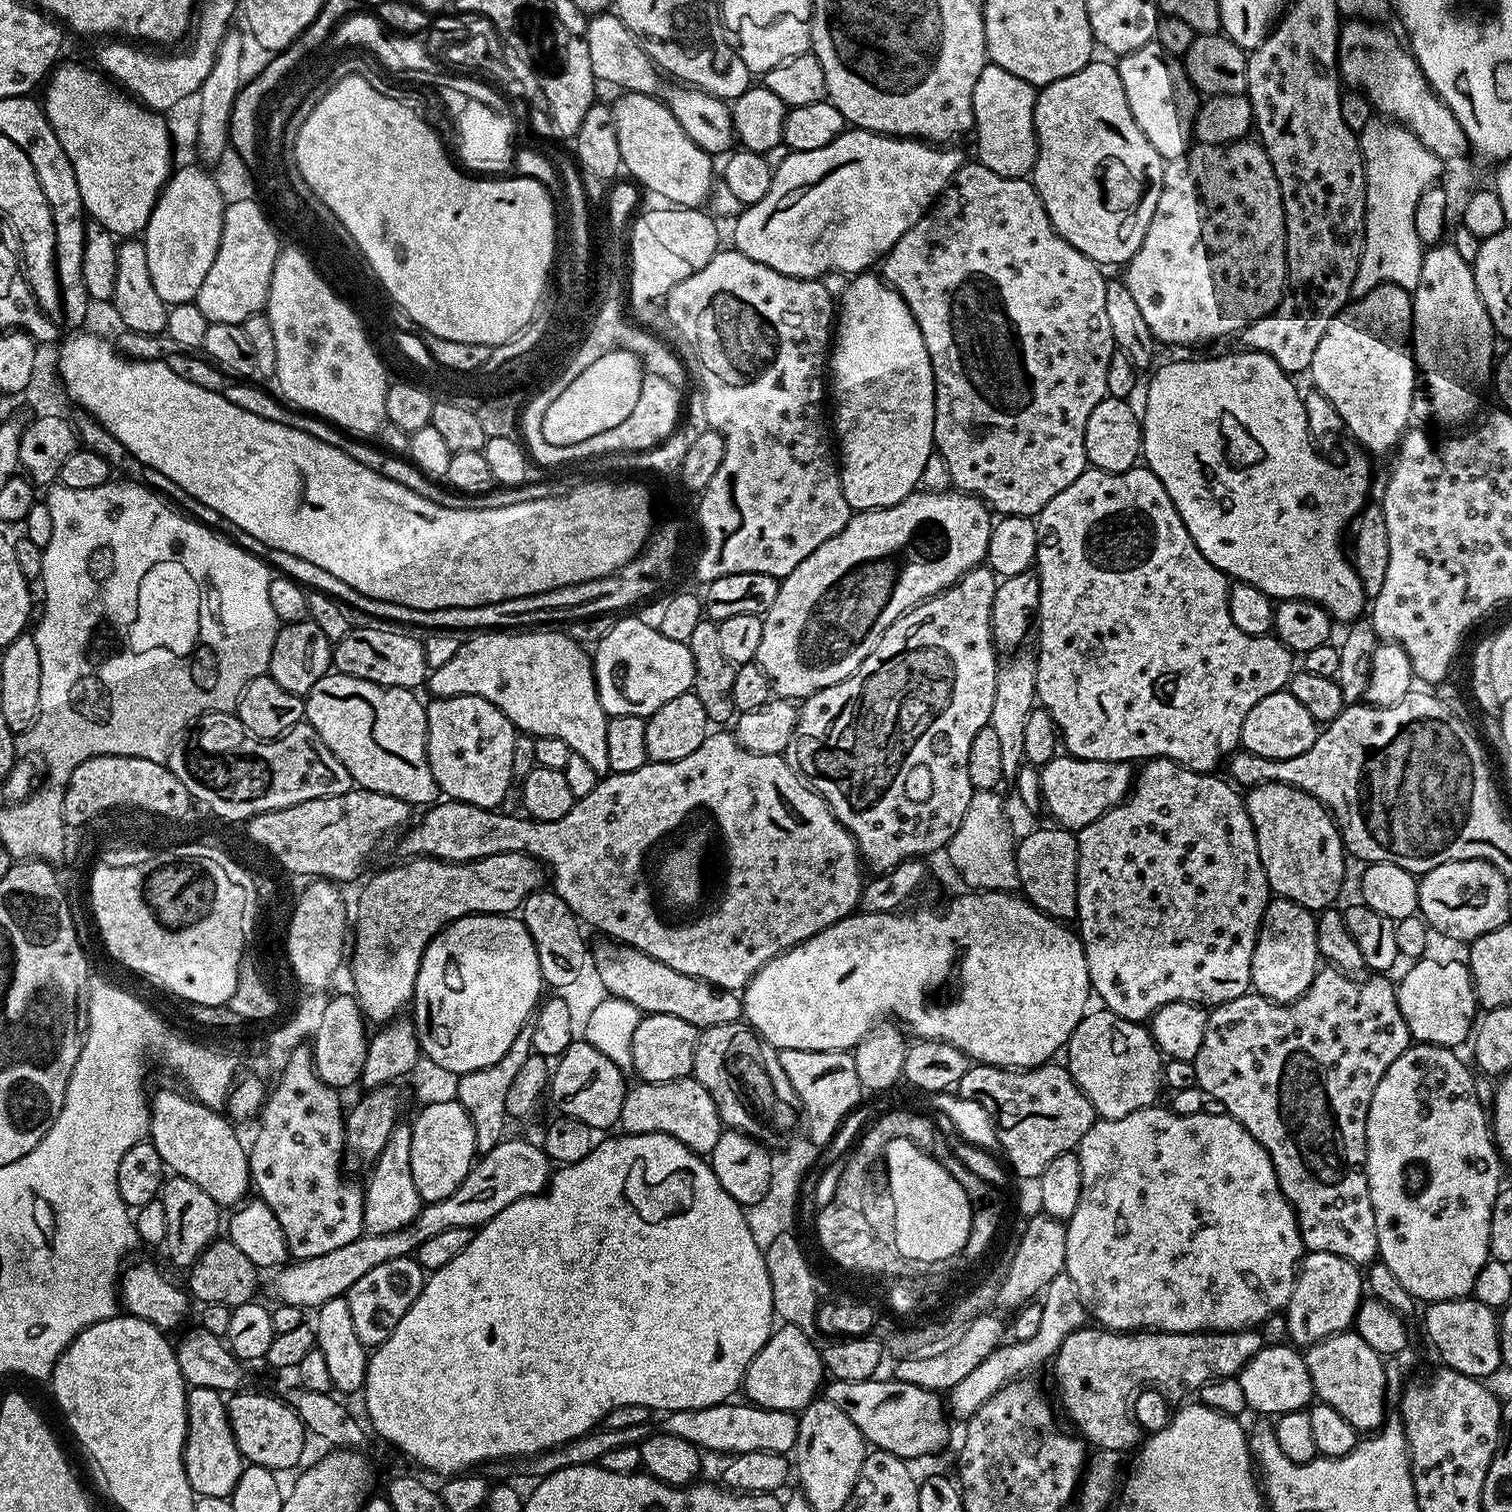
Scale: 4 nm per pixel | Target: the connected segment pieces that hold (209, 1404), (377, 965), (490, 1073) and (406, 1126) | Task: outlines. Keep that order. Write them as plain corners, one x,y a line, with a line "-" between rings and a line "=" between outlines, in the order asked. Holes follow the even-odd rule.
189,1387
188,1433
184,1439
184,1469
193,1493
197,1497
231,1497
238,1478
244,1473
246,1461
241,1456
232,1427
228,1421
228,1405
225,1397
214,1389
=
507,852
506,854
494,854
490,858
482,858
481,860
471,860
467,864
451,864
449,860
434,860
430,856
421,856
419,858
408,858
403,861
405,864
396,864
393,868
384,868
377,876
369,875
367,877
368,885
360,892
360,901
357,902
356,908
354,904
354,939
350,944
350,960
352,956
352,984
354,995
360,1001
360,1008
364,1012
365,1021
372,1020
376,1026
383,1026
396,1019
405,1011
404,1008
409,1007
410,1001
413,999
416,990
416,979
418,978
418,970
422,962
422,954
426,950
426,946
440,935
448,925
460,920
463,916
479,916
481,914
486,916
507,916
509,914
516,914
523,909
524,900
531,892
541,891
543,882
546,880
546,869
540,861
534,859
532,856
526,854
518,854
517,852
-
468,871
472,871
472,876
464,876
=
529,1022
522,1026
522,1030
518,1030
518,1038
514,1038
510,1050
506,1050
506,1054
502,1054
502,1058
498,1058
498,1062
494,1062
494,1066
486,1066
482,1070
468,1072
455,1081
454,1099
470,1114
470,1118
474,1122
477,1153
483,1154
494,1150
494,1146
498,1146
501,1140
505,1139
504,1127
510,1124
510,1117
506,1110
506,1094
510,1091
510,1085
514,1083
518,1069
526,1063
526,1058
534,1055
533,1042
534,1026
=
401,1122
390,1134
382,1154
377,1158
374,1167
371,1169
372,1177
368,1180
368,1188
363,1189
364,1194
364,1232
367,1235
390,1234
396,1230
402,1230
419,1214
422,1201
418,1190
414,1186
414,1174
410,1174
410,1142
412,1141
412,1125
408,1122

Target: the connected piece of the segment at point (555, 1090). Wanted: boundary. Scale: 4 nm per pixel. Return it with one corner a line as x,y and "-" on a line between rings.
573,1040
551,1069
550,1100
552,1096
557,1113
578,1118
578,1122
586,1122
593,1130
616,1126
620,1123
626,1091
624,1076
622,1069
588,1040

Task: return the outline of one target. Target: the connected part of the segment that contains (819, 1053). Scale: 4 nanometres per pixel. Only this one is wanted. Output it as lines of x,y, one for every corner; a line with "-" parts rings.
779,1049
782,1070
794,1086
794,1094
800,1099
802,1128
808,1131
807,1143
813,1146
828,1144
840,1123
860,1104
860,1079
856,1069
856,1057
851,1051

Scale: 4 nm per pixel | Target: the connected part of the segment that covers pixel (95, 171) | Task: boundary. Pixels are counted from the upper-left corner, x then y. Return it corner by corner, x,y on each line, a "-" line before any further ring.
63,64
47,77
42,105
58,142
62,144
62,149
66,150
66,155
74,166
84,211
113,236
135,237
143,233
148,225
150,214
174,168
174,145
172,134
169,132
169,121
161,113
144,107
139,100
129,96
95,67

